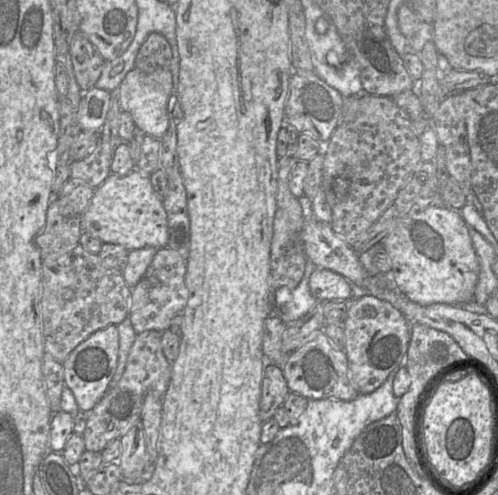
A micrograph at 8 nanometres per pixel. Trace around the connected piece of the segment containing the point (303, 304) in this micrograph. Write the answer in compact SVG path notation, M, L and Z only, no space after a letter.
M307 260L304 276L299 285L294 289L287 287L290 295L289 301L285 304L285 307L280 308L279 310L277 308L275 296L273 313L271 314L279 316L285 324L288 324L306 315L317 302L320 302L313 297L309 289L310 276L316 269L317 267L314 265L314 263Z

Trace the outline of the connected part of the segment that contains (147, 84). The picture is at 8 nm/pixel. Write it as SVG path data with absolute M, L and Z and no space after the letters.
M138 68L129 71L118 90L109 91L117 97L121 111L128 112L137 128L145 134L161 139L168 128L167 99L173 88L173 76L169 68L144 72Z

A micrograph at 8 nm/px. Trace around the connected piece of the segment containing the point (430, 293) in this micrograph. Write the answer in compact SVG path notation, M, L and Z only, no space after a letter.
M432 204L399 222L383 240L382 249L391 261L390 280L411 302L465 305L474 301L479 261L468 226L458 210Z

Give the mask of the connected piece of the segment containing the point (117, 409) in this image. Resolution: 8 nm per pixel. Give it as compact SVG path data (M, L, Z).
M147 330L136 335L128 354L124 373L118 383L107 390L95 407L90 411L83 439L85 450L102 452L113 440L124 436L138 421L145 394L155 390L165 394L172 372L172 363L167 360L161 345L162 332Z

